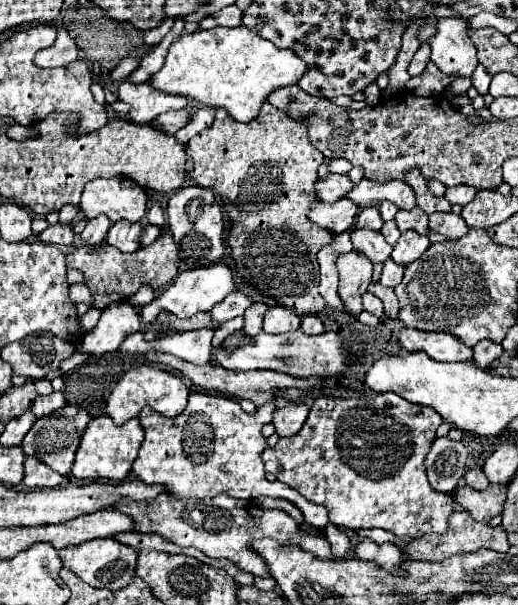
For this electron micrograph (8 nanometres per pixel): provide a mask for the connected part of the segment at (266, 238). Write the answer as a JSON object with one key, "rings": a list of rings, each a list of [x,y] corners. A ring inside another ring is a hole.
{"rings":[[[265,102],[261,106],[261,114],[247,124],[235,122],[227,110],[219,108],[215,122],[207,130],[193,136],[185,144],[185,152],[194,162],[192,177],[195,183],[215,190],[223,200],[231,218],[227,244],[231,246],[231,256],[243,280],[251,282],[265,296],[279,300],[283,306],[299,312],[301,316],[321,312],[325,308],[325,300],[319,294],[319,266],[315,256],[323,244],[331,242],[333,234],[319,228],[307,216],[311,206],[319,202],[315,194],[315,184],[319,180],[317,168],[325,162],[325,156],[311,144],[307,128],[269,102]]]}

